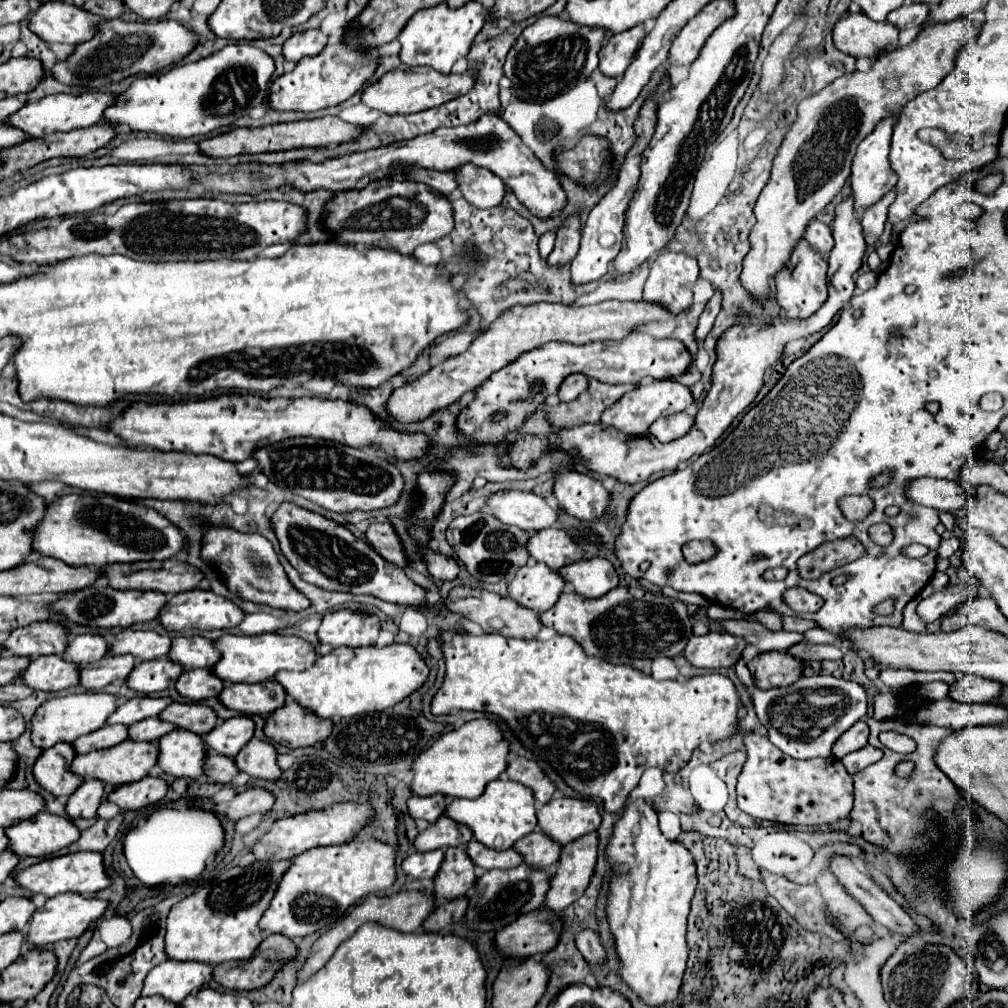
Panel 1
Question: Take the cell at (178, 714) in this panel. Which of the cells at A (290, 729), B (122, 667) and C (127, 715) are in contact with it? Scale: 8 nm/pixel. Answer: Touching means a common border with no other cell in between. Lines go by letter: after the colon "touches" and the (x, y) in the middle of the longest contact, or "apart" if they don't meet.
A: apart
B: apart
C: touches (165, 707)

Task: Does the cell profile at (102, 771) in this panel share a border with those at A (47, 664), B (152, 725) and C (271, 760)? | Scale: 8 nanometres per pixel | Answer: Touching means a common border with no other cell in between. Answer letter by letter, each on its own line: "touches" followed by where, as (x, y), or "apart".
A: apart
B: touches (142, 740)
C: apart

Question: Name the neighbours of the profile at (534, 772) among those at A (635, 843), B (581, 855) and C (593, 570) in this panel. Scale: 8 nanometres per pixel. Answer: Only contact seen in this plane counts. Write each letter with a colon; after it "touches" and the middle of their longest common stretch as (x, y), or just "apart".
A: apart
B: apart
C: apart

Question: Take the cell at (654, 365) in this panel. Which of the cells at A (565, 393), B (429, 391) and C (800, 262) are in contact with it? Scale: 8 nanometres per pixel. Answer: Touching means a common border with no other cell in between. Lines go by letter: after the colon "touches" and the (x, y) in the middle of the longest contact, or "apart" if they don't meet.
A: touches (569, 375)
B: touches (547, 343)
C: apart

